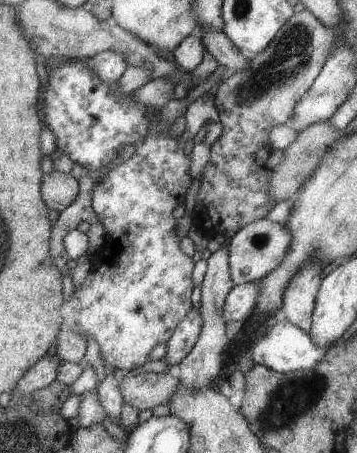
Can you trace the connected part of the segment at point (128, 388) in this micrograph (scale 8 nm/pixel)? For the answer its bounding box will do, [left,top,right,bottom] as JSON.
[119,371,178,411]

